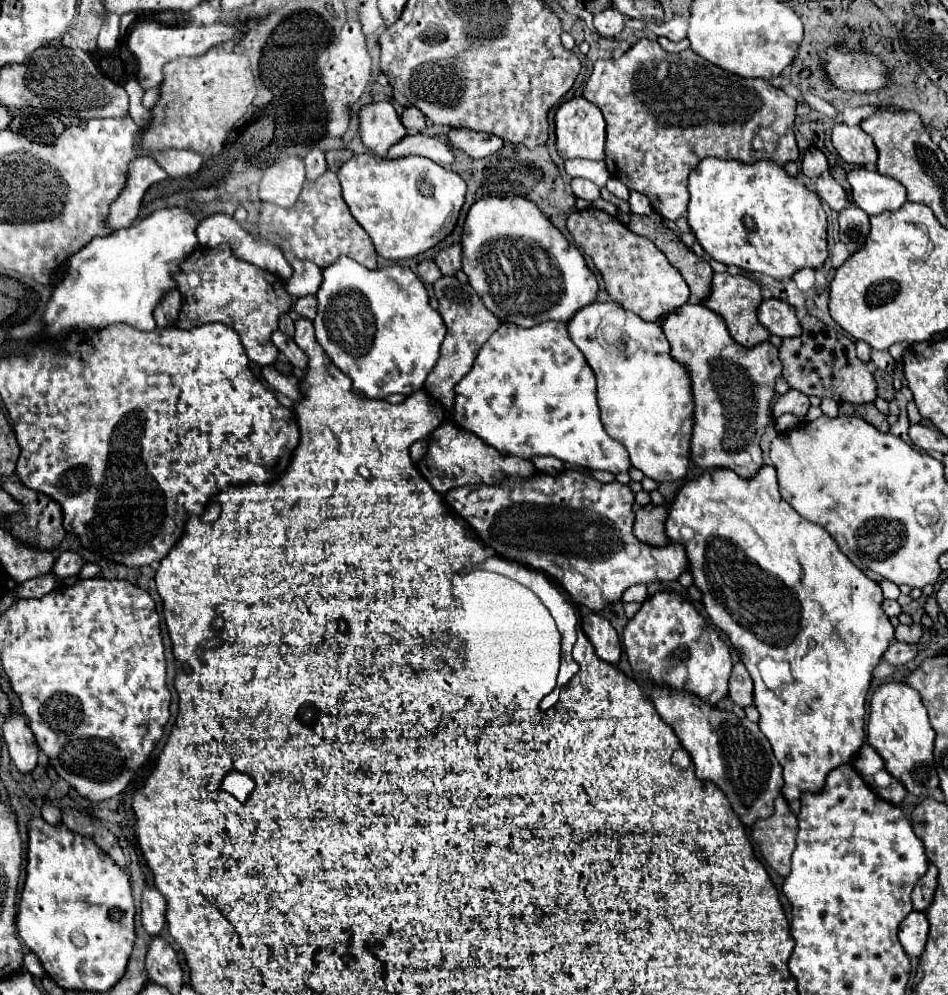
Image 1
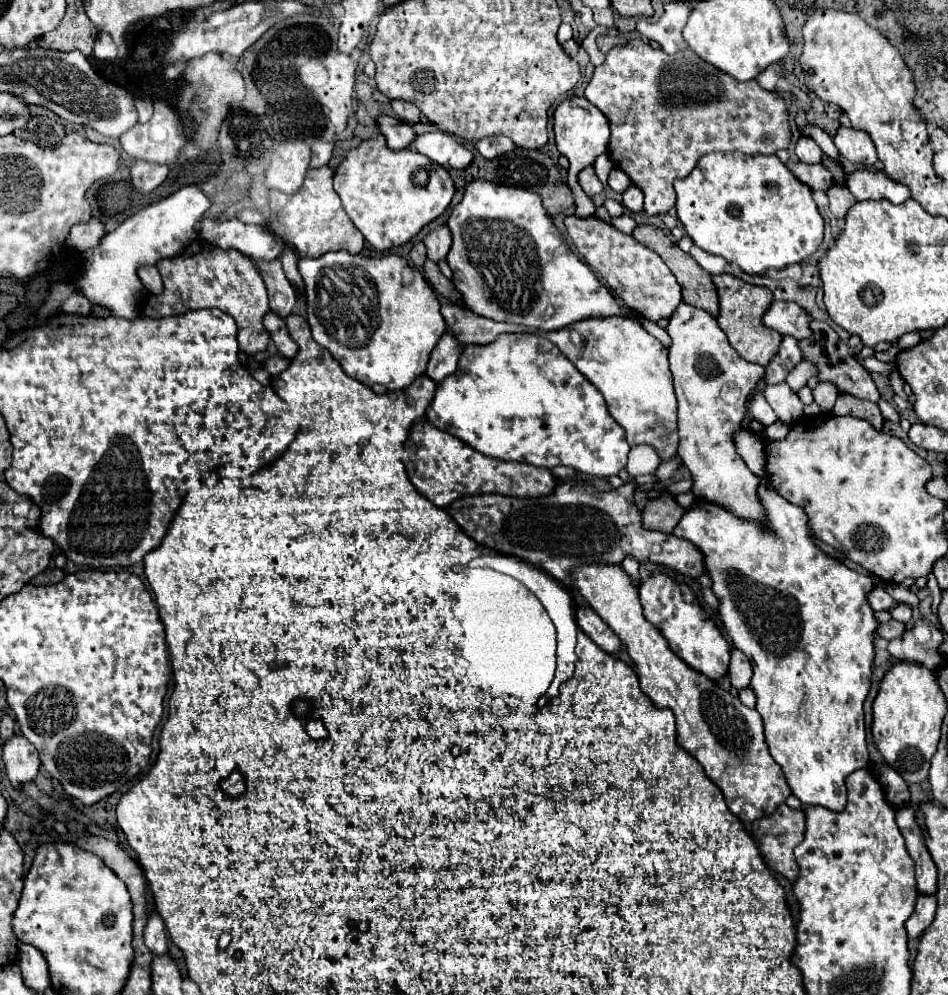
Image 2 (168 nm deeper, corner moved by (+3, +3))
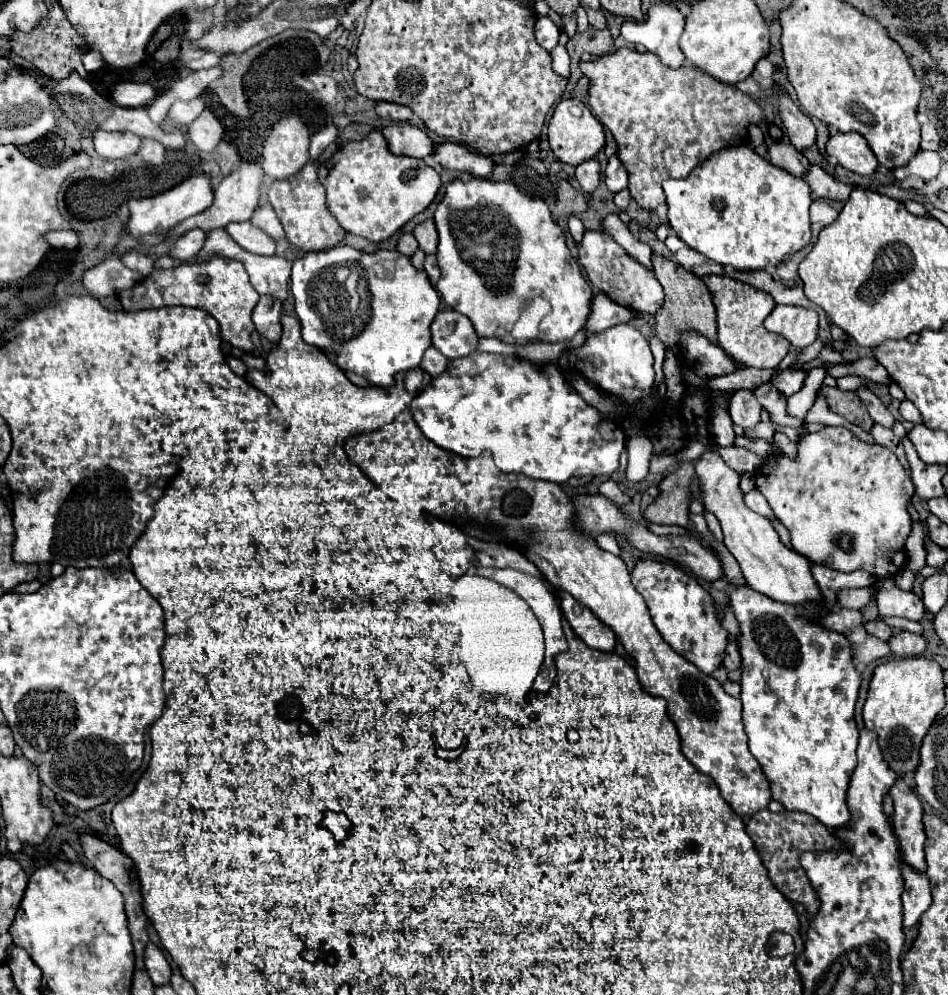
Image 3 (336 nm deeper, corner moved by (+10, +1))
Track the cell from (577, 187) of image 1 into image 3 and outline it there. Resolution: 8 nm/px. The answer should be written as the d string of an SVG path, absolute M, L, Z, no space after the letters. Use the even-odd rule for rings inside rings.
M598 160L582 162L576 168L576 182L580 184L580 188L586 194L592 194L598 188L598 184L600 184L600 164L598 164Z

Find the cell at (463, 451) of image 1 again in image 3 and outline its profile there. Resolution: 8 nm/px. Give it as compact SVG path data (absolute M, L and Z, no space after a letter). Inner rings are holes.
M402 412L390 426L384 430L378 430L368 436L356 436L346 446L348 458L354 460L362 472L388 496L396 500L414 500L430 514L442 518L444 522L450 522L454 526L462 526L462 522L478 520L478 522L496 522L498 526L506 528L506 534L518 536L524 540L524 554L530 562L534 562L544 578L552 584L552 588L572 594L580 604L588 606L594 616L598 616L600 622L604 622L616 638L624 644L626 652L636 662L636 674L642 684L642 688L652 694L660 696L668 702L668 716L676 724L678 734L682 738L682 754L704 774L708 774L716 786L720 788L720 796L730 804L730 808L740 816L752 816L758 810L766 810L772 802L772 792L766 774L762 772L760 762L750 754L748 750L748 738L742 724L742 702L738 698L730 698L718 680L712 676L700 672L694 664L686 662L682 656L678 656L658 634L658 630L652 626L652 618L648 614L648 608L644 604L644 598L636 592L630 572L626 570L626 564L622 558L604 552L596 546L592 538L586 538L578 530L574 530L572 518L572 502L562 492L562 488L554 482L546 480L534 480L518 474L504 474L500 472L490 456L478 456L478 458L462 458L460 454L454 454L450 450L442 450L440 446L434 446L434 442L428 442L428 438L418 430L418 424L410 418L410 412Z

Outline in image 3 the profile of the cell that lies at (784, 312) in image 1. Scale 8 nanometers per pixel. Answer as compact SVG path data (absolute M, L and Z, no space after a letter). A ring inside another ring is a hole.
M776 306L764 320L764 328L784 336L792 348L806 348L816 340L818 314L800 306Z

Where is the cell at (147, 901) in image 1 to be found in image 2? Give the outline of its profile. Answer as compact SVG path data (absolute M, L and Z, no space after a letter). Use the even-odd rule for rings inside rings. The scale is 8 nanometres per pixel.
M153 912L147 926L145 926L145 946L151 950L153 956L167 954L167 938L165 938L165 924L163 918Z

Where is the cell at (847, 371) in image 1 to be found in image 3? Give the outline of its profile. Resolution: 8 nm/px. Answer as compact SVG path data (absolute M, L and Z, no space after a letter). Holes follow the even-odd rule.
M860 386L860 388L856 390L856 396L864 402L866 410L870 412L870 416L874 418L876 424L882 424L882 426L886 426L886 428L892 428L894 416L892 416L892 412L880 402L880 398L878 398L876 394L872 394L866 386Z

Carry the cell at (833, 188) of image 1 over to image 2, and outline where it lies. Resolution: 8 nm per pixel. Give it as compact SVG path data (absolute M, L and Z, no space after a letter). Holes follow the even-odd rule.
M797 162L791 172L803 182L807 184L811 190L823 190L829 188L833 184L833 176L827 168L823 168L821 164L801 164Z

